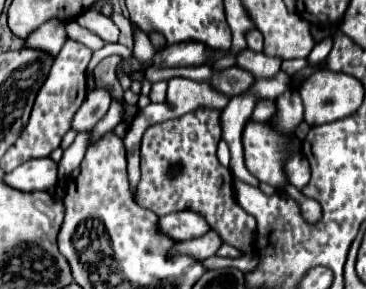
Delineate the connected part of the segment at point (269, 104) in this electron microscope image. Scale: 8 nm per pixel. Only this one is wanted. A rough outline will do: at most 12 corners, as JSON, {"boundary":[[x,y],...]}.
{"boundary":[[260,101],[252,113],[254,123],[266,123],[276,111],[274,101]]}

